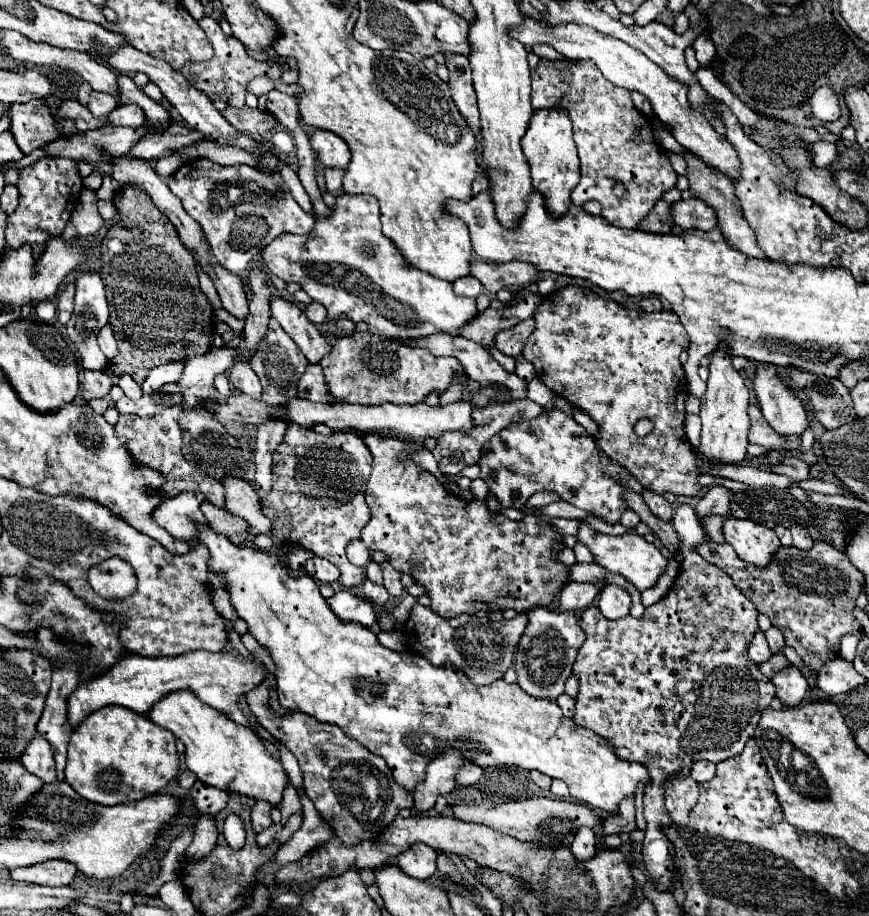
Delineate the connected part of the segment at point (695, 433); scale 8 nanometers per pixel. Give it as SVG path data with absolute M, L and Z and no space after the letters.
M686 414L686 424L684 424L684 430L686 430L686 436L690 440L692 446L698 446L700 442L700 416L698 414Z

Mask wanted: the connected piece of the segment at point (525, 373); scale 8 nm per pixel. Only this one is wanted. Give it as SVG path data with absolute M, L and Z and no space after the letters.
M516 358L516 374L522 378L522 380L526 380L526 382L530 382L534 376L536 376L536 372L534 372L534 366L530 366L530 362L526 362L524 358Z

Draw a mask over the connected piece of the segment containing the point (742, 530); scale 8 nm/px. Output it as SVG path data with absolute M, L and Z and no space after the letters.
M726 516L722 532L724 532L726 542L734 546L736 554L744 562L750 562L756 566L766 566L774 550L780 546L780 540L774 530L752 520L740 520L734 516Z

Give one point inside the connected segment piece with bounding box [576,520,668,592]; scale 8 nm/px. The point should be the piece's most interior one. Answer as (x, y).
(639, 561)

